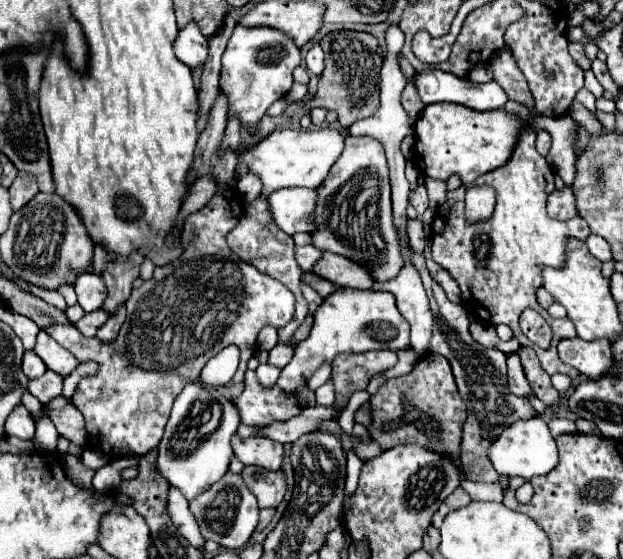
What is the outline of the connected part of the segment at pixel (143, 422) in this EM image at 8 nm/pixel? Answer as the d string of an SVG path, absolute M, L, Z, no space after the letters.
M219 188L209 204L191 214L185 222L183 240L185 252L167 266L155 268L153 278L143 282L137 290L131 292L127 300L127 320L119 332L119 336L103 344L97 338L85 338L71 324L55 324L47 326L45 332L57 340L63 348L67 348L79 364L93 360L99 364L99 370L91 376L83 376L73 394L73 404L85 416L85 428L95 444L107 456L123 456L125 452L137 452L139 456L147 454L161 440L161 430L165 430L165 422L169 418L169 410L183 390L185 384L197 382L203 366L211 356L221 352L225 346L235 344L241 352L239 368L229 384L221 388L223 396L233 400L243 390L243 376L247 372L247 360L255 354L257 334L265 324L273 324L275 328L285 326L293 318L293 294L285 290L283 284L275 284L273 278L253 270L247 262L237 258L233 250L229 250L225 236L233 226L237 226L237 216L231 204L233 192Z

